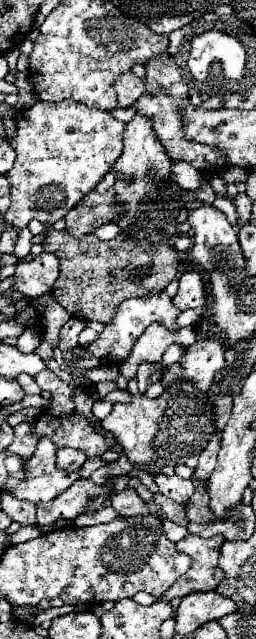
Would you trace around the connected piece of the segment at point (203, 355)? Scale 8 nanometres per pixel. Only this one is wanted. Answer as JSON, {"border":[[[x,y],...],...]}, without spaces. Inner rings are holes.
{"border":[[[198,340],[190,348],[180,362],[172,364],[164,376],[162,384],[168,386],[174,380],[190,380],[198,390],[208,392],[214,374],[224,366],[224,348],[218,340]]]}

